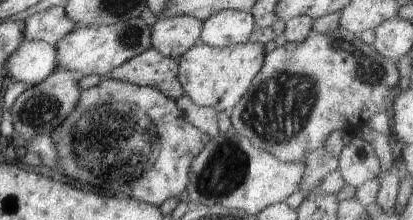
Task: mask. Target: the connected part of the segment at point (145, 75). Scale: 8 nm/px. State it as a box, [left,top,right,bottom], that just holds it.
[107,47,185,101]

